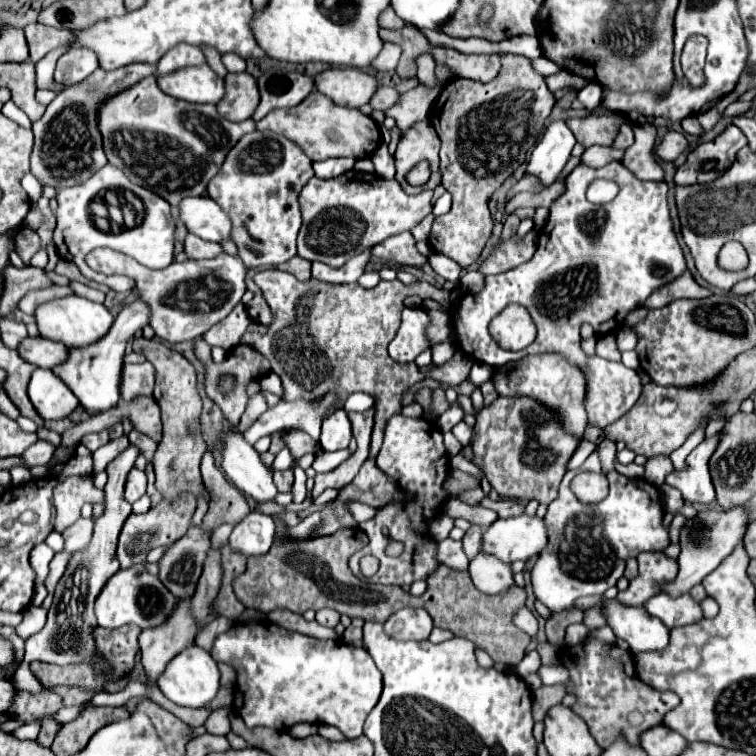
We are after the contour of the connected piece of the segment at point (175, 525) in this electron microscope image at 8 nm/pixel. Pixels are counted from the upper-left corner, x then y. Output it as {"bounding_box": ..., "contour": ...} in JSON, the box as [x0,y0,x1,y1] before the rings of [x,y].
{"bounding_box":[117,496,197,568],"contour":[[[183,496],[177,504],[157,504],[157,508],[151,508],[147,514],[143,516],[129,516],[121,536],[119,536],[119,546],[117,546],[117,558],[121,562],[121,568],[129,568],[133,564],[139,564],[141,560],[145,560],[149,548],[157,548],[157,546],[169,546],[175,540],[179,540],[187,528],[189,528],[189,520],[195,512],[197,502],[193,500],[193,496]]]}

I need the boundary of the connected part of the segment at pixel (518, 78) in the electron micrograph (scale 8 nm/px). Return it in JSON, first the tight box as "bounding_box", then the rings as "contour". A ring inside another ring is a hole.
{"bounding_box":[429,54,555,268],"contour":[[[501,54],[501,60],[503,68],[497,80],[451,80],[435,100],[433,108],[437,110],[431,114],[431,124],[441,138],[441,184],[451,192],[453,206],[445,216],[435,218],[429,246],[459,262],[461,268],[477,260],[493,230],[487,208],[489,196],[525,162],[527,150],[537,144],[539,128],[549,116],[549,108],[539,108],[539,102],[555,102],[545,78],[535,72],[525,56]],[[523,92],[533,92],[531,108],[523,108]]]}

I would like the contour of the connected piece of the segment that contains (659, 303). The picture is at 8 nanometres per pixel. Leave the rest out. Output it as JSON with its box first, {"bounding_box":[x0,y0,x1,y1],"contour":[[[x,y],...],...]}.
{"bounding_box":[645,272,711,308],"contour":[[[685,272],[685,276],[679,276],[677,280],[673,280],[673,284],[653,292],[653,296],[649,296],[649,300],[645,302],[645,308],[663,308],[663,306],[667,306],[675,300],[681,300],[681,298],[701,300],[707,296],[711,296],[711,290],[699,286],[697,280],[693,278],[693,274]]]}

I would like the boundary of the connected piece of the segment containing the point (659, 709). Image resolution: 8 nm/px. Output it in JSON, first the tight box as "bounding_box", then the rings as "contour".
{"bounding_box":[559,636,679,750],"contour":[[[587,636],[575,646],[561,646],[559,658],[569,670],[569,682],[565,684],[567,694],[577,698],[571,710],[587,722],[591,736],[603,750],[609,748],[617,738],[627,740],[631,746],[639,746],[641,734],[653,726],[659,726],[665,714],[679,704],[677,694],[661,692],[641,682],[635,674],[633,654],[629,650],[621,650],[617,644]]]}

